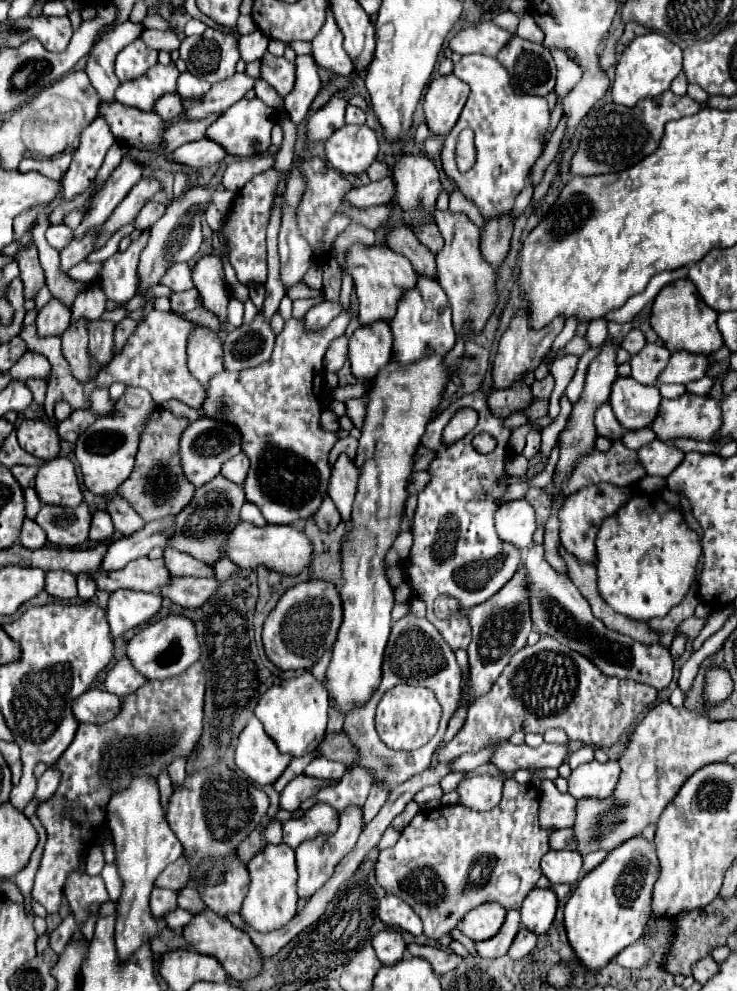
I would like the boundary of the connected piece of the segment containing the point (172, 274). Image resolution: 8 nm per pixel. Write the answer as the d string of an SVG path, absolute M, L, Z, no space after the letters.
M176 263L168 269L168 273L162 277L162 285L170 287L172 291L186 291L192 289L192 273L190 267L186 263Z

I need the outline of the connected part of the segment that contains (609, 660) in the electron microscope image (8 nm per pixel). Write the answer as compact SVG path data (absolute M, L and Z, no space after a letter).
M532 545L522 561L528 569L530 577L530 609L532 621L540 635L554 635L562 645L584 653L588 659L596 661L596 665L614 677L628 677L640 681L644 685L652 685L658 691L664 691L672 681L672 657L670 651L662 645L642 645L626 635L620 635L608 629L600 619L596 619L590 611L588 601L584 601L582 593L572 585L566 575L556 573L544 559L542 545Z

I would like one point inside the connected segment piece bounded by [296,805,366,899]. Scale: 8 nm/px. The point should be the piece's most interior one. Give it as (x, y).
(316, 860)

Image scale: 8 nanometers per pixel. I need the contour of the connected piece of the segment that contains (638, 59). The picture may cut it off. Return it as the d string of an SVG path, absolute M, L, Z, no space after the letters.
M660 33L640 35L626 47L626 51L622 53L616 65L616 75L610 87L612 99L618 105L634 107L640 99L656 97L662 91L666 91L672 79L680 73L680 69L682 69L682 49L676 43L672 43Z

